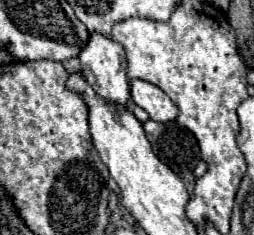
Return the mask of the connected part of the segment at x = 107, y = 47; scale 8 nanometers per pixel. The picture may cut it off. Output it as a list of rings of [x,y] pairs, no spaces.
[[[92,33],[78,59],[86,83],[98,93],[98,97],[110,101],[112,105],[128,107],[130,83],[126,77],[126,53],[122,45],[110,37]]]

